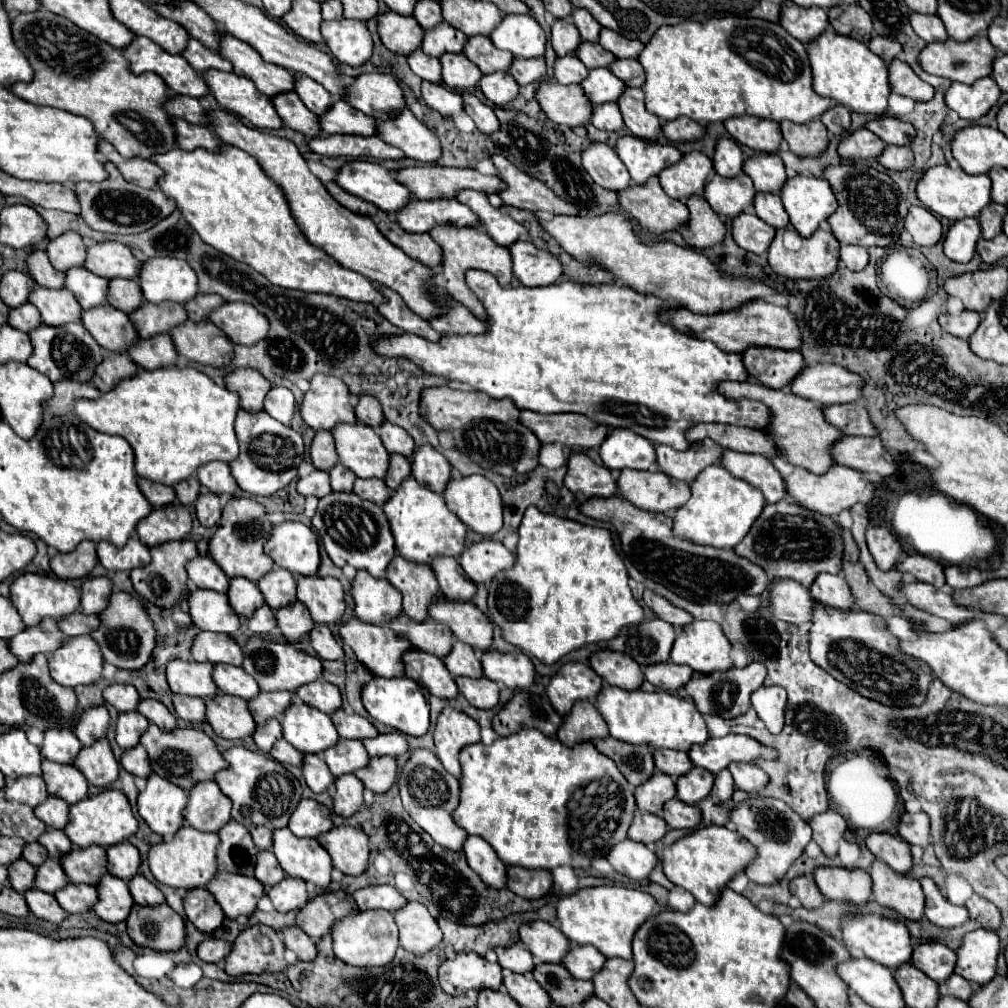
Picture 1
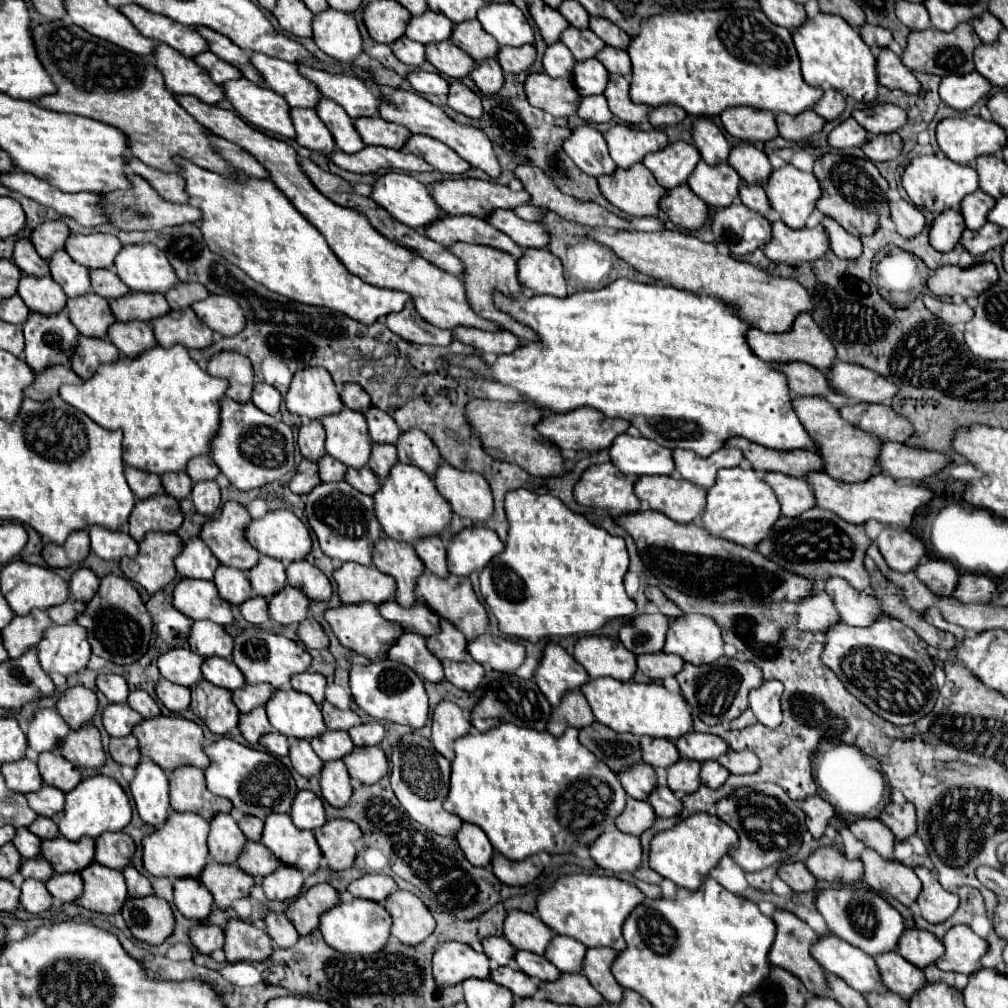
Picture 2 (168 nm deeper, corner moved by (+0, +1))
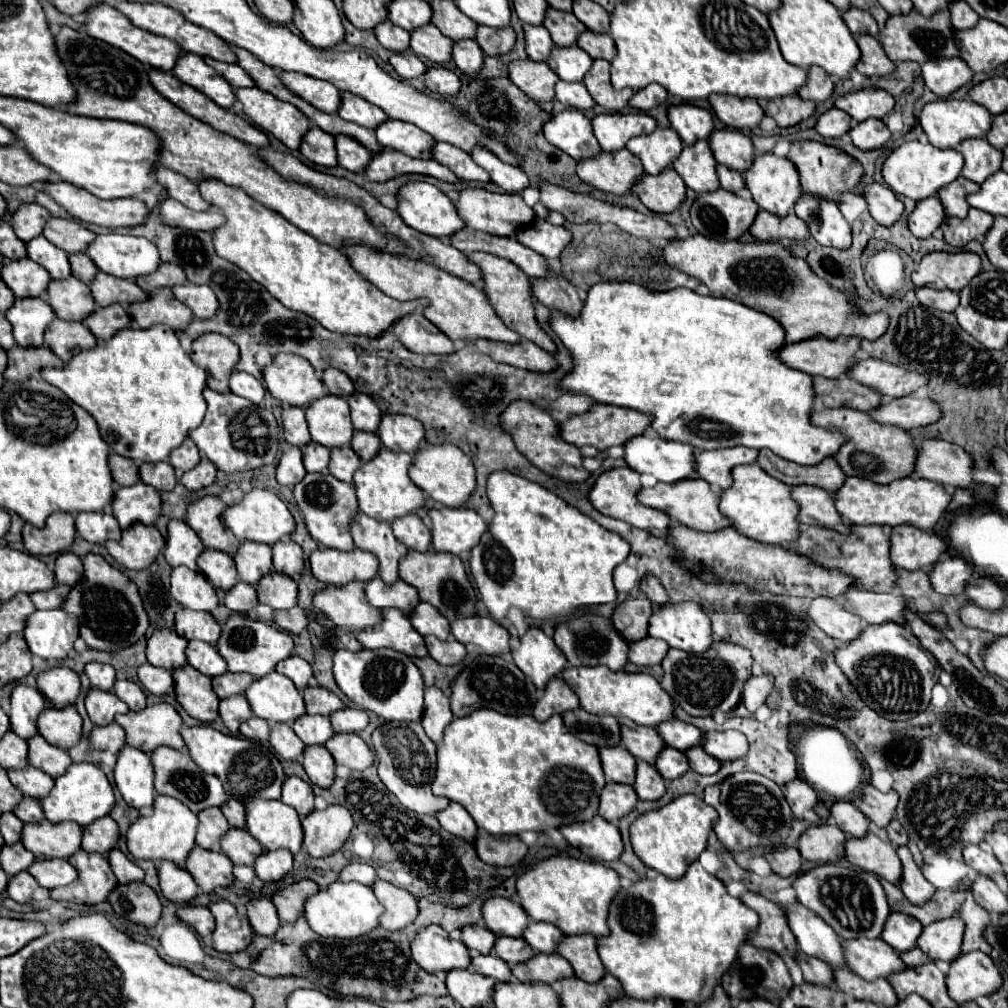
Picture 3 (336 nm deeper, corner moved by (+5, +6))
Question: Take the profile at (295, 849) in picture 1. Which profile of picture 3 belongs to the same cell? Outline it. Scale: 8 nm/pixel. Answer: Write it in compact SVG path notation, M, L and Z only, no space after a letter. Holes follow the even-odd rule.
M249 799L245 805L245 829L265 849L289 849L297 853L303 843L301 819L297 811L283 801Z

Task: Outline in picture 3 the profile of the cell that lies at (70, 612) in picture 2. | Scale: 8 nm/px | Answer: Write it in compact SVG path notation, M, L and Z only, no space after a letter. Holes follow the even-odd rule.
M55 585L49 591L37 591L37 593L29 595L29 597L31 597L31 601L33 601L33 605L37 609L57 609L65 601L69 589L71 589L69 585Z

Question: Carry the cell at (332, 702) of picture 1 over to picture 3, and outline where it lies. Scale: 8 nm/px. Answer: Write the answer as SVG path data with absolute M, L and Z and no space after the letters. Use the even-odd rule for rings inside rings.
M289 655L287 659L279 661L277 667L275 667L275 671L283 673L285 677L289 677L299 691L303 691L309 685L309 681L313 679L311 665L305 659L301 659L299 655Z

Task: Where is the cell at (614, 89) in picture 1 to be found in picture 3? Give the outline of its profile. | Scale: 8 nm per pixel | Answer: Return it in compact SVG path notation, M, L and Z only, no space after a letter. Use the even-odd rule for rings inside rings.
M577 45L571 47L553 47L547 65L563 79L563 81L581 81L589 71L593 59L585 55Z

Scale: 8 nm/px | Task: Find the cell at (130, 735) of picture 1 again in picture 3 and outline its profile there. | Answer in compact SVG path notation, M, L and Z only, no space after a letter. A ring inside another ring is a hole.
M91 687L85 695L85 709L95 725L107 725L117 713L125 713L127 705L117 695Z

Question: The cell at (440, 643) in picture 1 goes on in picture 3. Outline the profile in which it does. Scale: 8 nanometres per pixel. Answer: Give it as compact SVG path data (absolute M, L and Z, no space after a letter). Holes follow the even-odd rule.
M375 577L365 585L365 595L373 607L379 607L379 609L397 607L403 613L409 613L409 609L415 607L419 601L417 591L401 579L387 585L379 577Z

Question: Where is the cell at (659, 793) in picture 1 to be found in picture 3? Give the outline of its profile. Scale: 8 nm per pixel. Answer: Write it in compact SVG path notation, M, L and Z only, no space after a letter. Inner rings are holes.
M599 747L601 765L605 771L607 781L615 783L629 783L633 785L633 771L635 771L635 757L625 751L625 747Z

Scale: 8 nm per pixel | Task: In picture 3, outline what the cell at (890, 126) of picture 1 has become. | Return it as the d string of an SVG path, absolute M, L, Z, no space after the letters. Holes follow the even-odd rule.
M863 87L855 93L847 93L835 99L835 107L849 113L855 121L865 121L869 117L881 119L893 109L893 97L879 87Z

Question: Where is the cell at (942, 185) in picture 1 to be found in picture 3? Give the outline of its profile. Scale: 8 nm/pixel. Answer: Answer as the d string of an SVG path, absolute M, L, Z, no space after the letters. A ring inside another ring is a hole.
M905 141L883 163L883 179L895 191L913 201L935 197L937 191L961 175L963 155L955 149L939 149L931 143Z

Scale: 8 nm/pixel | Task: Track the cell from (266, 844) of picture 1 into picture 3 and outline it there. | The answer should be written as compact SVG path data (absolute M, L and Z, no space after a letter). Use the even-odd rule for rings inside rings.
M229 797L221 805L221 811L223 811L223 815L225 815L225 819L229 821L231 827L243 827L245 825L245 807L243 807L241 801Z

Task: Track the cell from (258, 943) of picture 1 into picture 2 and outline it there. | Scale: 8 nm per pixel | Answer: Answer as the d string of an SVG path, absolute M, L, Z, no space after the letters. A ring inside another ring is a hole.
M230 920L226 926L226 960L228 962L264 962L274 952L270 936L254 924L242 920Z

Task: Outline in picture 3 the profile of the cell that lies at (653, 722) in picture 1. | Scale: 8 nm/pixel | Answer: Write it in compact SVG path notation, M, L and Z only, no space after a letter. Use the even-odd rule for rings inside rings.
M597 665L597 667L565 667L565 671L561 671L561 677L577 693L581 707L589 713L627 717L637 725L649 727L657 727L657 723L673 717L673 701L661 689L659 681L647 673L611 671L605 665Z

